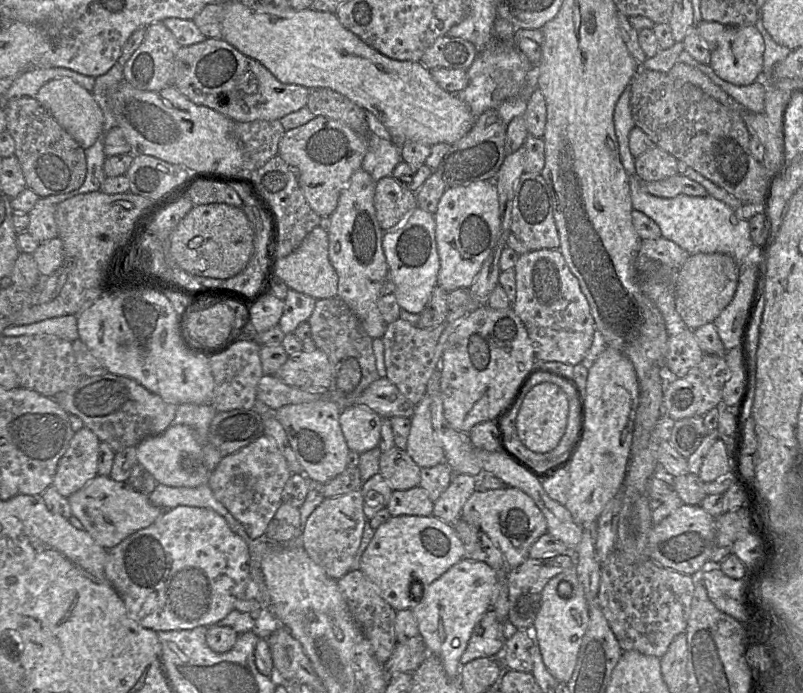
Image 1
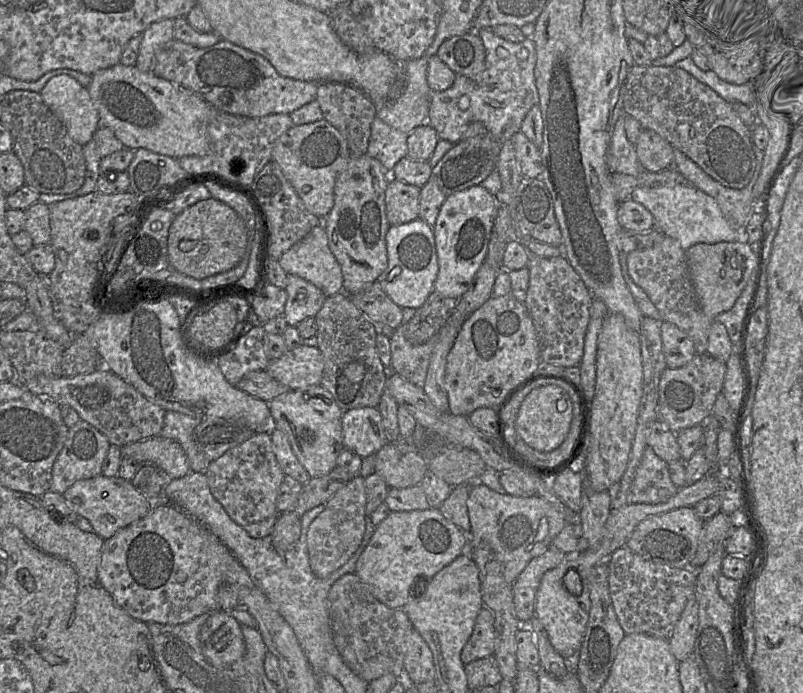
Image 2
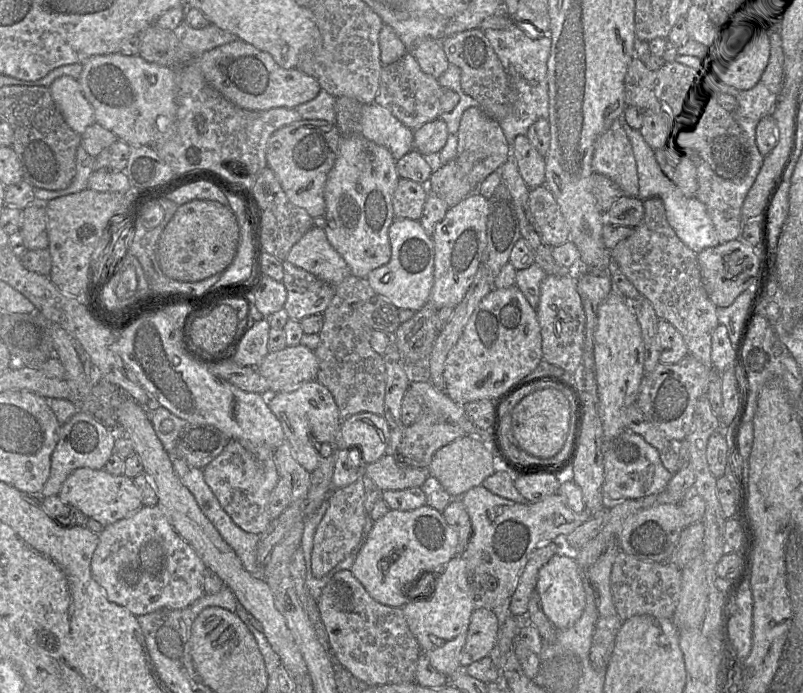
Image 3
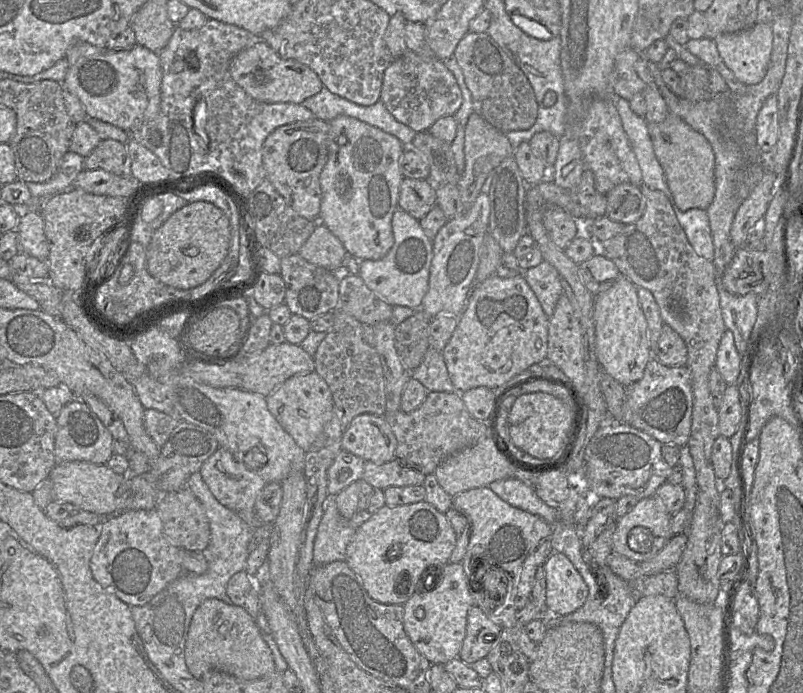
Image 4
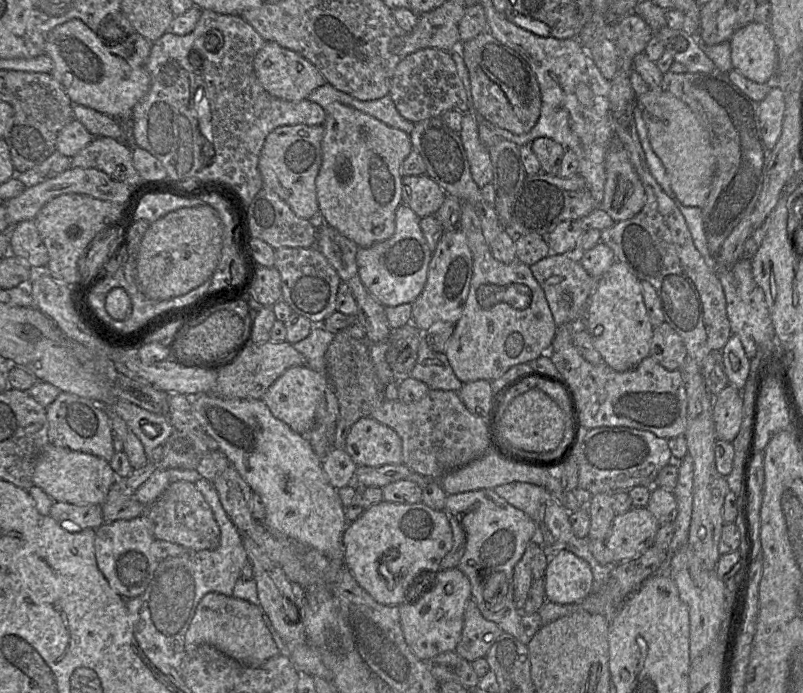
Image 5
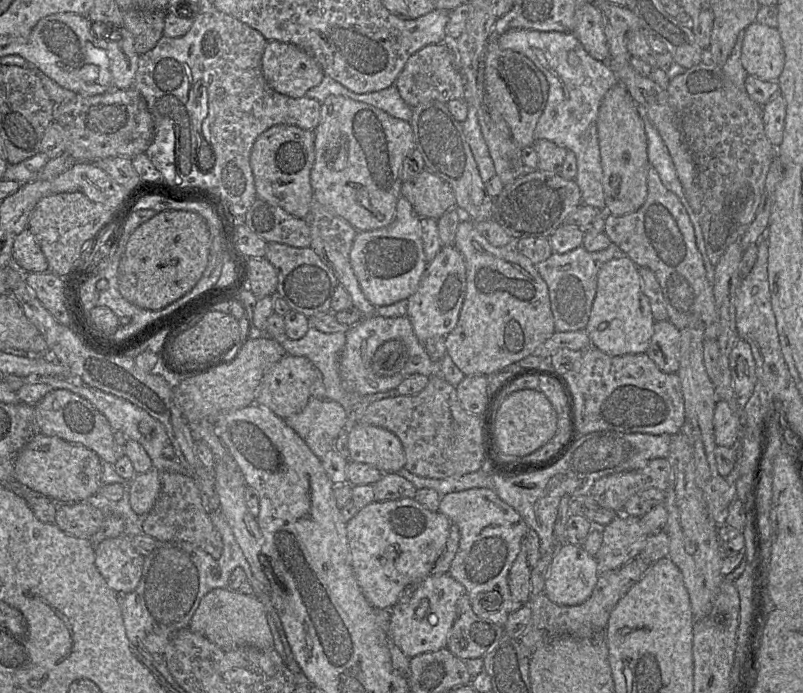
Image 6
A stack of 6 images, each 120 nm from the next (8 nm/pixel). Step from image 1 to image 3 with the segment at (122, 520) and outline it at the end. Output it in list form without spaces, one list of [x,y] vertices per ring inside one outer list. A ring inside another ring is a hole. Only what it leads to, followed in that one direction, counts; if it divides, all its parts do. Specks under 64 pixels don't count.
[[[104,468],[100,470],[75,469],[66,478],[57,495],[62,502],[77,508],[103,527],[133,514],[142,506],[140,490],[133,480],[125,475],[111,475]]]

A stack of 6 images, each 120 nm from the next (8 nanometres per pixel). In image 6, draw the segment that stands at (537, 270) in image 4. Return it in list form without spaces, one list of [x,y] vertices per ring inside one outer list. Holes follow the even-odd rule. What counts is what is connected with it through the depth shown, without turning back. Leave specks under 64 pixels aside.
[[[611,243],[608,248],[599,252],[588,252],[580,246],[565,254],[553,253],[547,260],[536,264],[536,269],[548,286],[555,332],[586,328],[596,296],[599,270],[606,262],[625,256],[618,246]]]

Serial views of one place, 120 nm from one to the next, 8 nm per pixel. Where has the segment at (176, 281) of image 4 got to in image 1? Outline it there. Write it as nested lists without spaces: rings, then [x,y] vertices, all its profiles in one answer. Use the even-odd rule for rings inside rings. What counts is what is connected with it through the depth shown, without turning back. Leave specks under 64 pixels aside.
[[[228,204],[194,206],[170,234],[170,255],[183,271],[206,278],[229,279],[247,266],[253,253],[254,235],[241,208]]]

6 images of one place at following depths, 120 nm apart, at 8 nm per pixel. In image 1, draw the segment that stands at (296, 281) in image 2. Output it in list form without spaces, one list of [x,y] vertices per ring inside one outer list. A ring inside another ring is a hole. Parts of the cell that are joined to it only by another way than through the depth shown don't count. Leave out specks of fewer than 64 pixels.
[[[288,289],[284,299],[283,313],[277,326],[285,335],[294,333],[300,323],[308,321],[315,303],[316,299]]]

